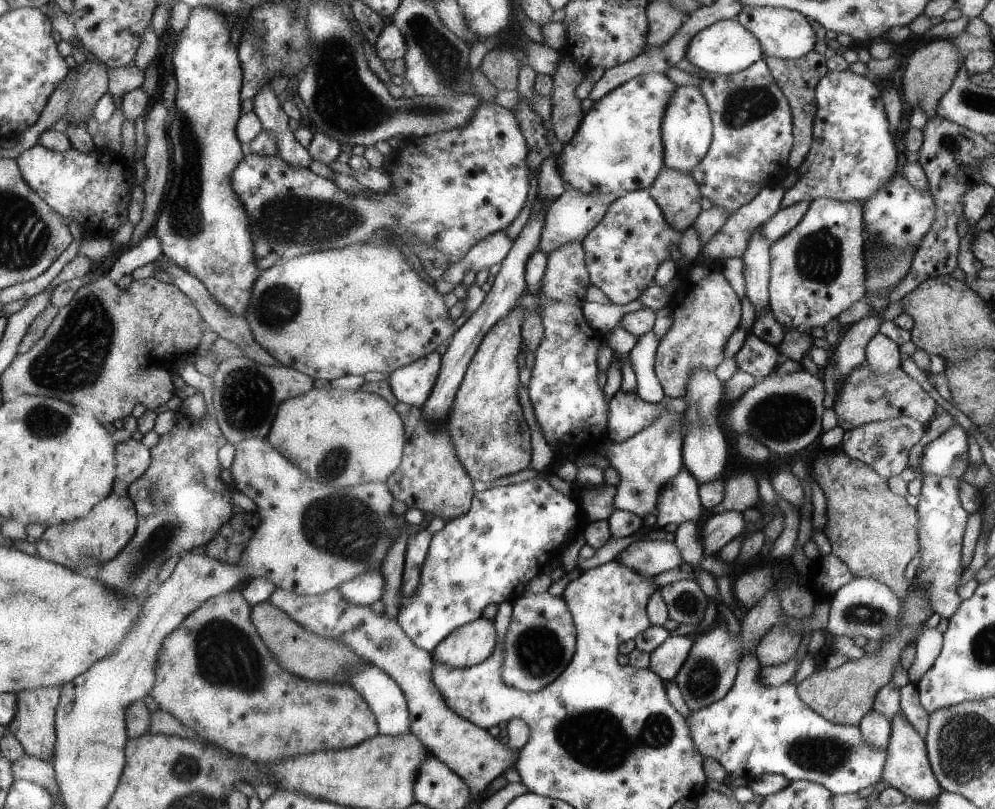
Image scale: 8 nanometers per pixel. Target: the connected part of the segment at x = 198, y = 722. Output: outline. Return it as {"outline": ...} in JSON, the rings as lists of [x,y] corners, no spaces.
{"outline":[[[233,588],[220,595],[210,596],[204,600],[199,607],[191,614],[187,615],[180,626],[165,638],[163,642],[163,651],[156,656],[156,664],[153,667],[155,673],[155,682],[152,684],[149,696],[153,698],[155,704],[165,712],[173,715],[184,727],[190,729],[197,738],[203,741],[219,746],[227,752],[236,755],[249,756],[249,760],[279,760],[279,758],[287,758],[287,756],[295,756],[295,754],[309,754],[324,750],[346,749],[356,744],[362,743],[363,740],[379,734],[376,725],[376,719],[364,697],[345,683],[332,683],[331,681],[313,682],[313,680],[303,680],[297,678],[293,674],[287,674],[285,668],[281,668],[281,664],[277,662],[275,657],[266,644],[258,635],[251,619],[251,605],[244,599],[239,588]]]}

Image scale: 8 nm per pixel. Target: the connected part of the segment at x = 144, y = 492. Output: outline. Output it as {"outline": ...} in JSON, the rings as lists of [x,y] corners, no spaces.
{"outline":[[[207,400],[208,405],[205,408],[205,412],[201,414],[201,416],[197,418],[192,418],[189,415],[179,415],[177,416],[177,420],[174,424],[167,430],[167,432],[158,435],[158,440],[154,446],[151,446],[148,451],[151,453],[151,459],[149,459],[148,467],[139,475],[135,480],[133,480],[133,488],[129,488],[128,496],[133,496],[133,504],[137,504],[137,512],[136,512],[136,529],[137,536],[133,537],[133,544],[129,544],[129,548],[124,548],[123,551],[120,552],[113,560],[104,563],[98,569],[96,569],[95,576],[100,581],[103,581],[106,585],[111,585],[113,588],[119,589],[122,593],[124,592],[132,592],[136,595],[145,595],[147,591],[147,586],[149,586],[149,582],[151,582],[154,578],[156,578],[157,571],[160,570],[161,563],[164,563],[170,556],[173,555],[181,555],[186,554],[191,550],[191,548],[195,548],[195,546],[201,546],[201,544],[205,545],[209,539],[213,538],[213,535],[217,533],[221,527],[224,526],[233,516],[234,512],[237,510],[235,505],[231,503],[231,494],[235,491],[234,488],[228,488],[227,484],[224,480],[219,480],[217,476],[219,476],[219,461],[216,457],[217,449],[220,446],[223,446],[227,441],[224,439],[223,433],[220,431],[219,424],[216,423],[210,416],[210,406],[209,401]]]}

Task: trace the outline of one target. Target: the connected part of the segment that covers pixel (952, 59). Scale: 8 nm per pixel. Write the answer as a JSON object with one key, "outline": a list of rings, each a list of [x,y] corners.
{"outline":[[[950,39],[933,40],[916,48],[911,55],[907,56],[907,63],[901,78],[901,92],[903,92],[904,100],[912,108],[919,106],[927,119],[935,115],[938,100],[952,83],[957,69],[961,68],[962,60],[963,56],[957,48],[952,46]]]}

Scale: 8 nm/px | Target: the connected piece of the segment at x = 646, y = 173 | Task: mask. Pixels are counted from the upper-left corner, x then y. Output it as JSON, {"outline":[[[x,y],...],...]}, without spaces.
{"outline":[[[645,73],[626,80],[612,88],[582,116],[571,140],[563,145],[556,158],[557,168],[564,188],[582,193],[611,193],[620,197],[629,191],[646,189],[660,174],[664,166],[664,145],[661,136],[661,119],[664,108],[676,85],[665,73]]]}

